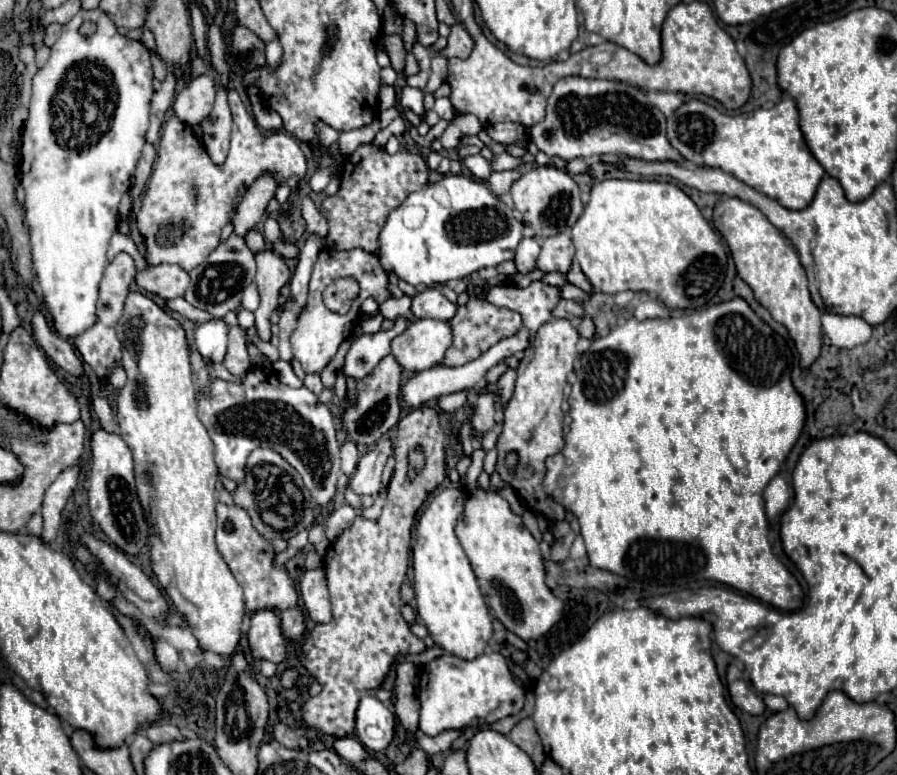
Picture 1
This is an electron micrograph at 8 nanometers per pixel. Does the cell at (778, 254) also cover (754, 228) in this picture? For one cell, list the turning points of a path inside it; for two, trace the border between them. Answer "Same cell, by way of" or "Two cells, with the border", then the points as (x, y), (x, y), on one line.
Same cell, by way of (780, 244)

